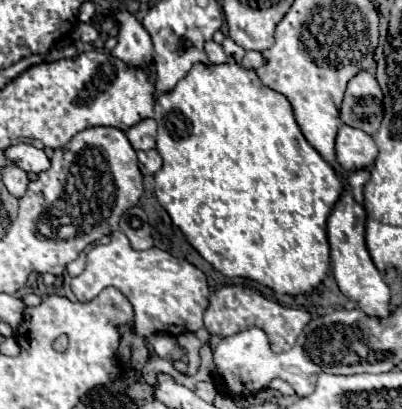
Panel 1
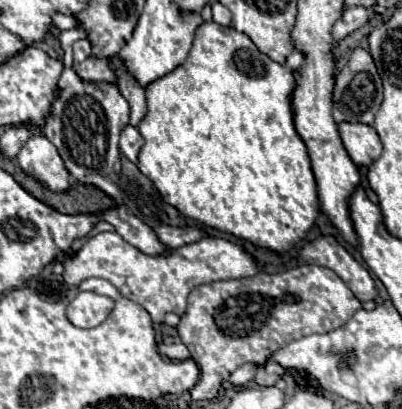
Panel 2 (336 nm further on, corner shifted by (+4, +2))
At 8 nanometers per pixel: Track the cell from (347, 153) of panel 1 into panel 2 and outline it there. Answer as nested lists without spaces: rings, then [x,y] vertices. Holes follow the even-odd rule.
[[[341,122],[339,134],[345,144],[345,150],[357,166],[369,166],[373,160],[379,158],[381,142],[373,126]]]

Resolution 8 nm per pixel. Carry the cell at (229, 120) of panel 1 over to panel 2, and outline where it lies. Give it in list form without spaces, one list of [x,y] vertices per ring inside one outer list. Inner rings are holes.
[[[203,22],[195,34],[195,42],[193,48],[187,56],[187,60],[177,66],[171,74],[151,82],[151,86],[145,88],[147,94],[147,114],[143,118],[143,122],[139,124],[139,132],[145,138],[145,144],[139,152],[139,170],[151,178],[151,182],[155,184],[155,188],[159,190],[159,194],[163,196],[163,200],[167,204],[171,204],[173,208],[177,208],[183,216],[201,222],[203,226],[215,228],[219,232],[225,234],[233,234],[241,240],[251,242],[257,248],[275,252],[275,254],[285,254],[291,248],[295,248],[295,244],[299,244],[303,240],[303,236],[307,236],[307,232],[313,228],[317,214],[319,214],[319,198],[317,198],[317,184],[311,172],[311,164],[309,164],[309,154],[307,148],[303,144],[303,140],[299,138],[299,134],[295,132],[293,126],[293,112],[291,112],[291,92],[295,86],[295,78],[293,72],[287,70],[285,66],[273,62],[271,58],[267,58],[265,54],[261,54],[257,50],[257,46],[241,32],[237,32],[235,28],[225,28],[219,26],[215,22]]]

